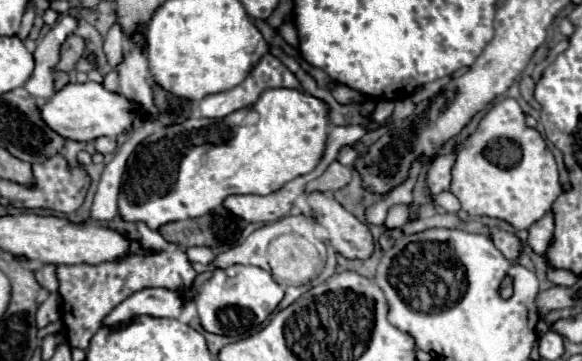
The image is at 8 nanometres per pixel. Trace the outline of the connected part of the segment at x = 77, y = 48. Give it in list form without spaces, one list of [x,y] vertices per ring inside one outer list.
[[[70,34],[64,44],[60,46],[60,62],[56,64],[54,70],[64,70],[64,72],[70,72],[74,68],[74,64],[78,62],[78,58],[82,56],[84,52],[84,40],[80,36],[74,36]]]

